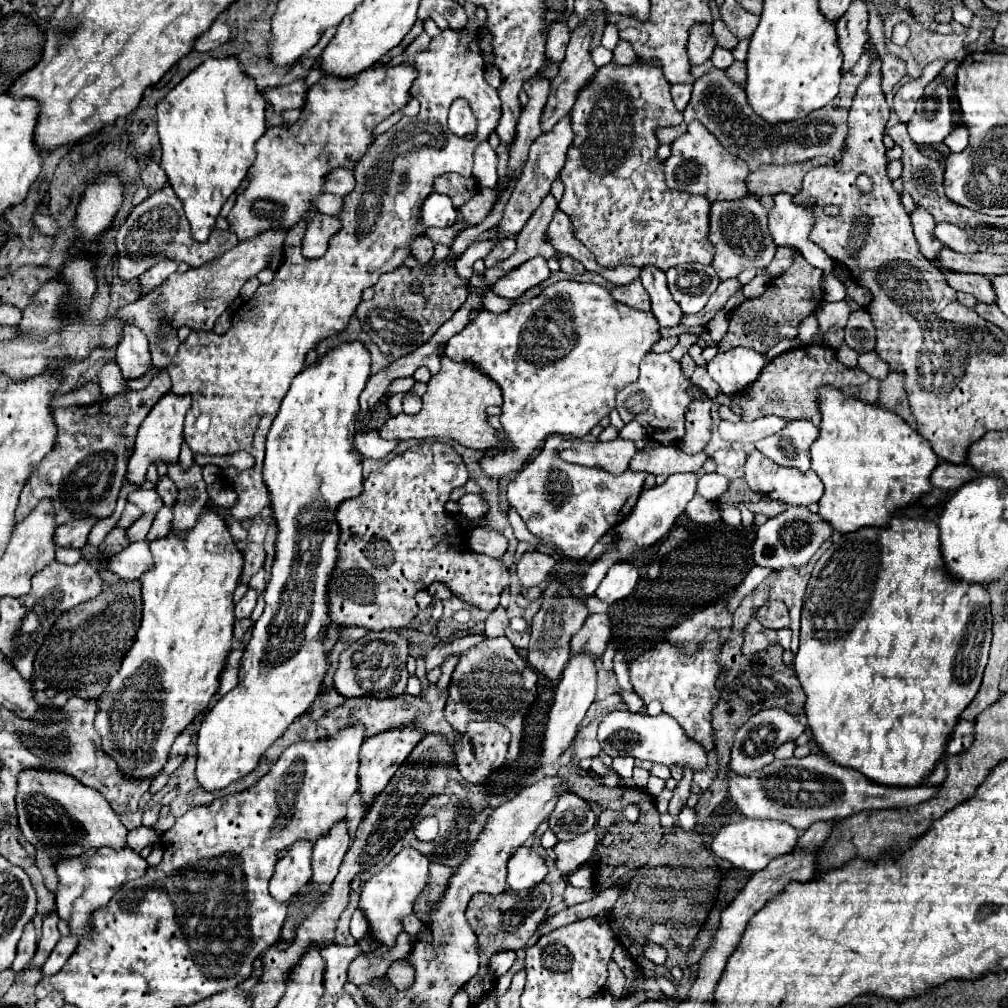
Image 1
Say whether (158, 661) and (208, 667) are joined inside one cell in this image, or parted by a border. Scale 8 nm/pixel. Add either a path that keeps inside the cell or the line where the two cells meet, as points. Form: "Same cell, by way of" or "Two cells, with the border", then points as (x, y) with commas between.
Same cell, by way of (185, 659)

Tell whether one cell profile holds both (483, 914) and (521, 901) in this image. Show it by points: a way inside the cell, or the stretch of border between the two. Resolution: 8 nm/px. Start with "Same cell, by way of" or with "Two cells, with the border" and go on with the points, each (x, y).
Same cell, by way of (508, 900)

